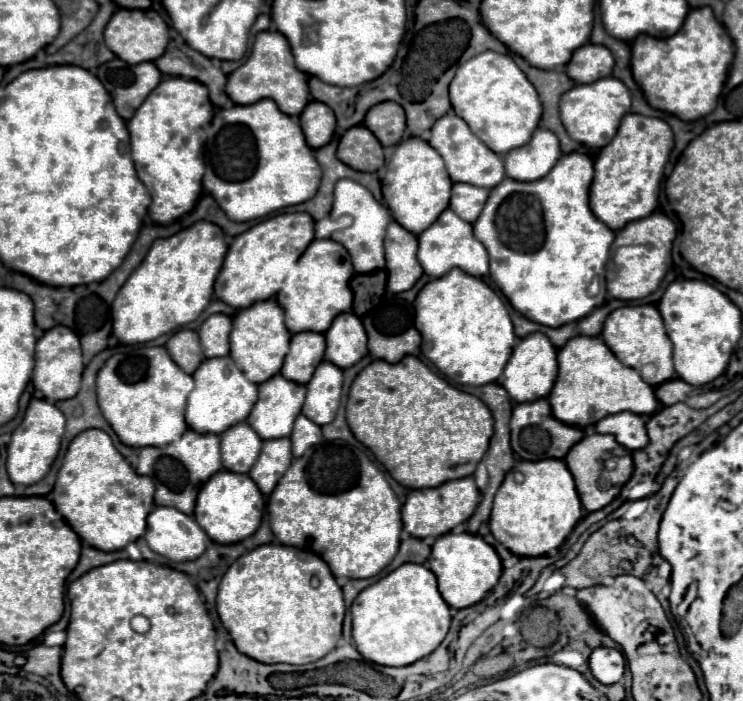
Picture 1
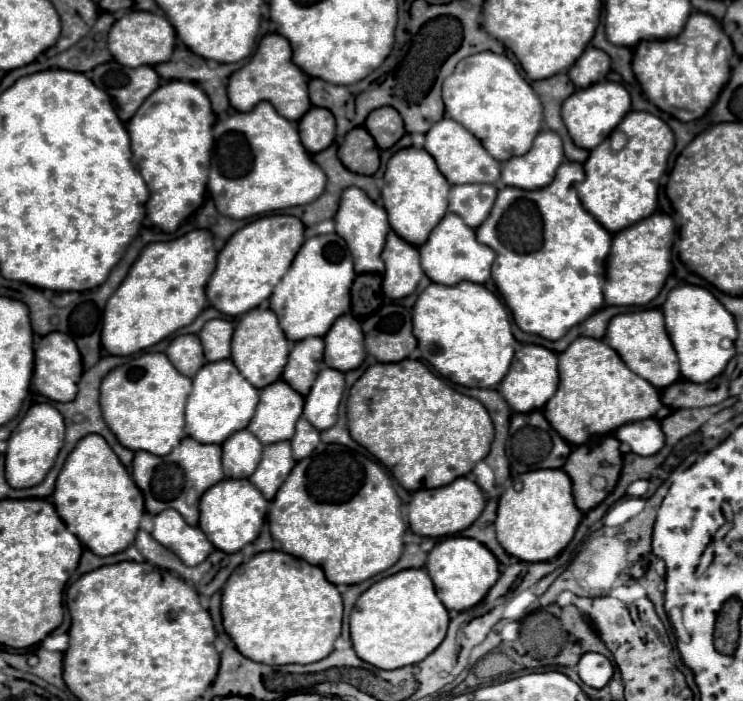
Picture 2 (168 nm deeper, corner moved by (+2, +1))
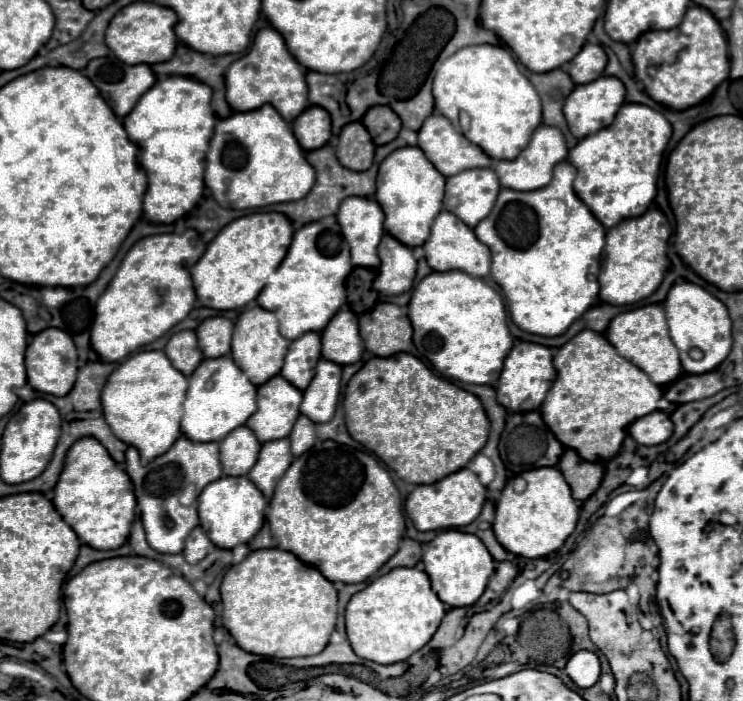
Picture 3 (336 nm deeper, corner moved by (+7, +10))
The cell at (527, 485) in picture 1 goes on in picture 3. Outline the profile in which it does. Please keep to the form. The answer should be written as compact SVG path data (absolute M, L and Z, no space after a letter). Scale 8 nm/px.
M551 466L541 470L527 470L510 478L501 490L501 496L495 504L493 532L499 544L511 554L523 558L543 558L563 546L567 536L575 530L577 518L579 502L571 496L569 484L557 468Z

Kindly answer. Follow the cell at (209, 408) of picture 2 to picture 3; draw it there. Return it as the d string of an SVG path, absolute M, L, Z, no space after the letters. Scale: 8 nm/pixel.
M231 356L205 358L201 366L189 376L189 390L185 398L185 414L181 420L181 432L193 442L221 442L225 434L243 426L247 418L257 410L257 388L241 374Z

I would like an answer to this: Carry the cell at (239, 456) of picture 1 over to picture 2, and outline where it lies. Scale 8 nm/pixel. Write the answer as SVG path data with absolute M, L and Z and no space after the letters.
M242 429L222 443L222 467L228 479L248 479L262 459L262 443Z

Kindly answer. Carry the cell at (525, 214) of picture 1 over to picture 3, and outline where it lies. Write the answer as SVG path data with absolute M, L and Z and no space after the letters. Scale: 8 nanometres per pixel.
M567 160L553 170L553 180L539 190L519 192L501 188L497 202L487 218L475 226L475 236L491 250L491 276L501 286L510 317L521 330L539 336L559 336L573 320L577 320L589 306L597 304L599 296L599 258L605 246L605 228L591 210L577 198L573 190L575 166Z

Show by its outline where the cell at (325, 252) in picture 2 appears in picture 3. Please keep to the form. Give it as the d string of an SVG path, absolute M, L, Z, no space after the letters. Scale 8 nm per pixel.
M323 222L305 224L295 232L285 260L261 290L257 302L261 308L277 314L279 330L289 340L295 340L305 332L321 332L333 314L345 304L345 278L351 268L349 244L341 236L337 222L331 226Z

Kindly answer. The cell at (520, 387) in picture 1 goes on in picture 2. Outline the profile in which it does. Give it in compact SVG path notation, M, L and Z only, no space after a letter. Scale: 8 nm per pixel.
M522 345L510 365L508 375L502 379L498 393L506 399L514 413L530 413L544 409L546 401L558 387L558 357L540 345Z

